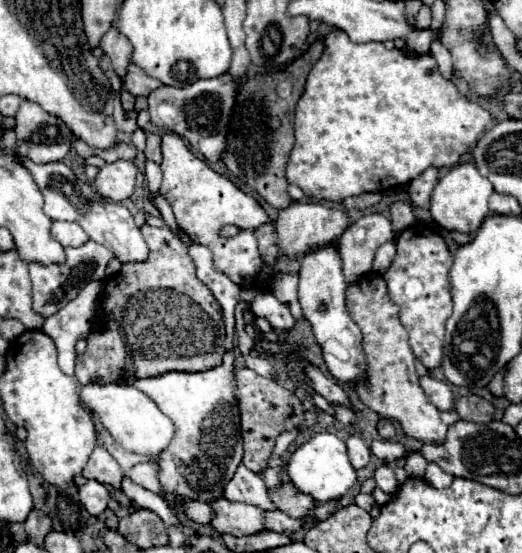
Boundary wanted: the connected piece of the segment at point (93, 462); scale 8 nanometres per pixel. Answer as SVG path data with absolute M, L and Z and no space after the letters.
M96 446L84 472L82 472L82 476L88 480L98 480L98 482L110 484L112 488L120 490L122 478L126 476L126 472L120 468L120 464L112 458L112 454L106 448Z

